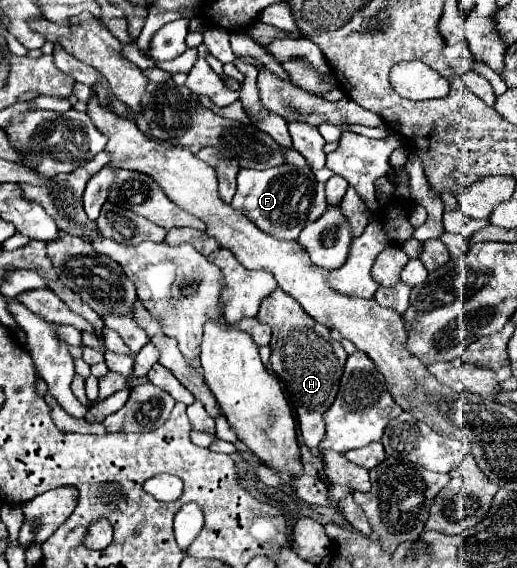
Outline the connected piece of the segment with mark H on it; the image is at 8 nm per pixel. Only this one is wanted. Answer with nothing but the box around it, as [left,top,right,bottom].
[257,289,347,457]

